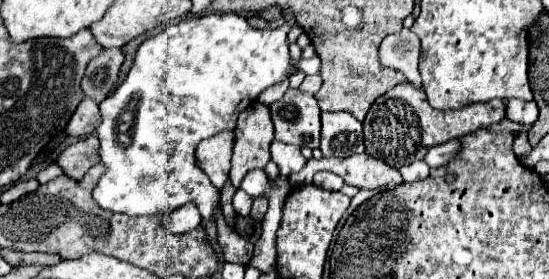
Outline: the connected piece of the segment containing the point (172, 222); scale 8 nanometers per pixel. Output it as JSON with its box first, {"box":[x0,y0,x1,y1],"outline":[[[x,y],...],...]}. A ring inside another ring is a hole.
{"box":[168,202,202,232],"outline":[[[192,202],[186,206],[180,206],[180,210],[176,210],[168,216],[168,228],[174,232],[188,232],[188,230],[196,228],[200,222],[202,222],[200,212],[198,212],[196,204],[192,204]]]}

